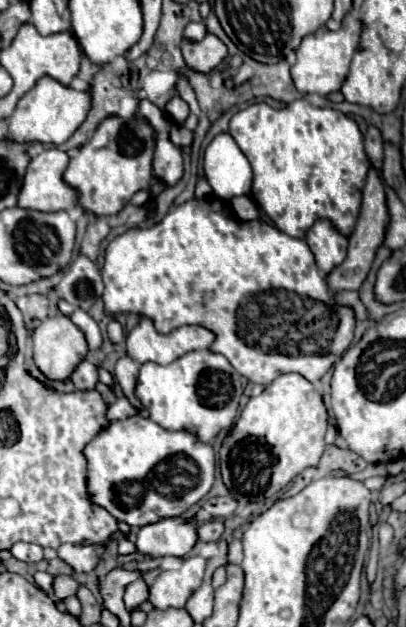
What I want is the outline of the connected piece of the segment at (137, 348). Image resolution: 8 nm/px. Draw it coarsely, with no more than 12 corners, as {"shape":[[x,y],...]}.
{"shape":[[142,318],[128,334],[134,362],[164,366],[186,352],[210,348],[214,334],[182,326],[158,334]]}

